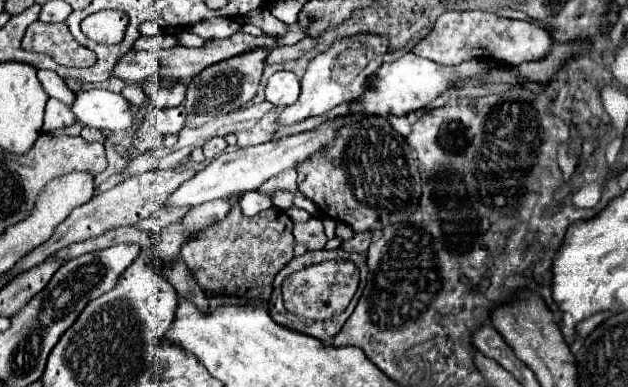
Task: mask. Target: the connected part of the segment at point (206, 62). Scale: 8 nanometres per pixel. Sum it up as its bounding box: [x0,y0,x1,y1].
[157,23,305,81]

